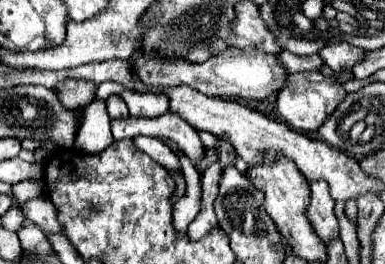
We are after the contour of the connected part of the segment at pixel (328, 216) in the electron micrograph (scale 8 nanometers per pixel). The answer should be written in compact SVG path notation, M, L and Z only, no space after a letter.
M315 181L315 183L309 183L309 187L311 187L311 205L307 209L307 217L313 229L325 243L339 239L339 221L333 215L335 201L329 195L327 183Z

